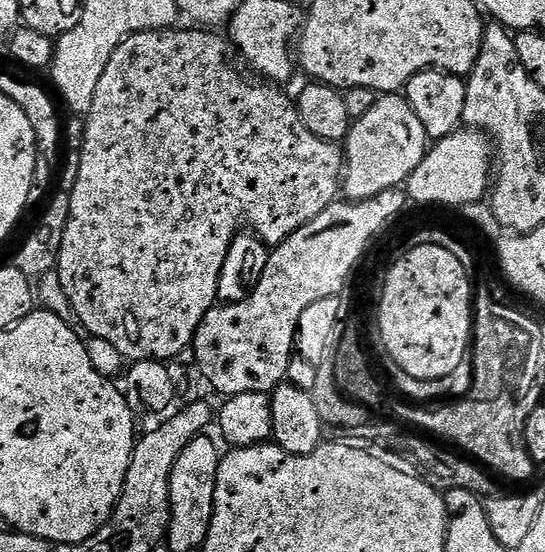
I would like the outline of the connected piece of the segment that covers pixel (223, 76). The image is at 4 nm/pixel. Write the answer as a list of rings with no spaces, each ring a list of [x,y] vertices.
[[[204,27],[180,28],[135,33],[122,42],[114,55],[110,55],[110,63],[106,63],[106,71],[102,71],[98,91],[94,91],[94,107],[90,107],[86,115],[81,167],[74,191],[69,195],[70,211],[60,251],[58,272],[62,287],[76,312],[76,321],[84,324],[94,336],[101,337],[106,344],[113,345],[122,356],[129,357],[132,363],[168,363],[171,357],[178,356],[183,349],[187,350],[196,337],[196,328],[217,304],[216,292],[222,263],[226,263],[228,248],[236,234],[248,230],[269,247],[280,245],[291,233],[322,215],[322,211],[326,211],[326,207],[341,196],[346,168],[346,157],[339,144],[318,139],[318,135],[314,135],[314,131],[307,129],[299,119],[292,118],[291,121],[288,118],[290,97],[288,101],[279,84],[236,70],[232,62],[233,50],[223,36],[220,38],[216,34],[219,32]]]

